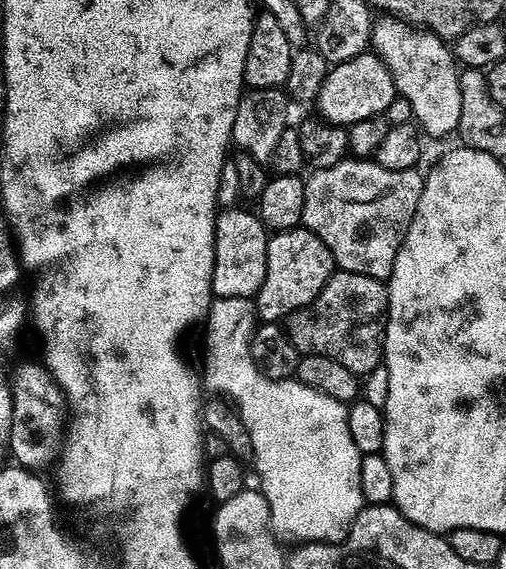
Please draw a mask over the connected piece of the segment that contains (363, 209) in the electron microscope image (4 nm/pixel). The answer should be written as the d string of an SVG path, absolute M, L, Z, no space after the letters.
M347 158L341 160L339 164L331 168L315 168L309 174L311 176L307 175L305 177L306 189L304 190L304 214L302 215L301 227L314 232L316 238L320 238L320 242L324 242L324 246L328 246L335 265L341 271L364 274L368 278L376 278L383 282L389 281L392 274L392 266L396 262L396 254L404 242L404 234L408 234L408 226L412 226L412 218L416 214L416 202L420 202L422 181L424 179L423 173L413 168L409 168L408 170L388 170L370 158Z

